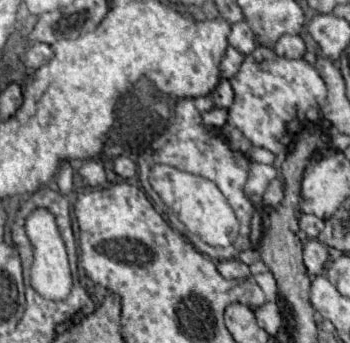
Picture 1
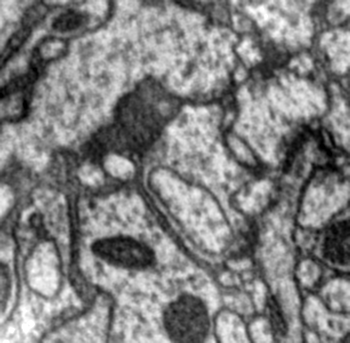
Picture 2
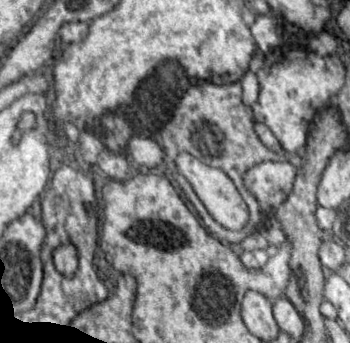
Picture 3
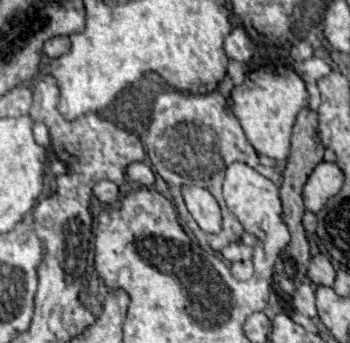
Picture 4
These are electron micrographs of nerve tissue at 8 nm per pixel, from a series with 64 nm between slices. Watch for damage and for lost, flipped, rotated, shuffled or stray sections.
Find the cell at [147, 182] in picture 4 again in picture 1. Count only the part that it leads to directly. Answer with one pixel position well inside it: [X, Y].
[124, 167]

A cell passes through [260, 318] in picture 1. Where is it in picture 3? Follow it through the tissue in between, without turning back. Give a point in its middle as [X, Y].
[284, 312]

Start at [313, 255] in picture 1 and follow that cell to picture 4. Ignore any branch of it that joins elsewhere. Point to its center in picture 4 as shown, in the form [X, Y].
[322, 273]

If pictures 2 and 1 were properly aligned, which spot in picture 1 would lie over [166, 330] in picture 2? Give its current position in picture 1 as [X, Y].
[178, 325]

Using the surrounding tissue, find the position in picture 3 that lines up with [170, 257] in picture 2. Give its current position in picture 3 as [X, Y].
[191, 238]

